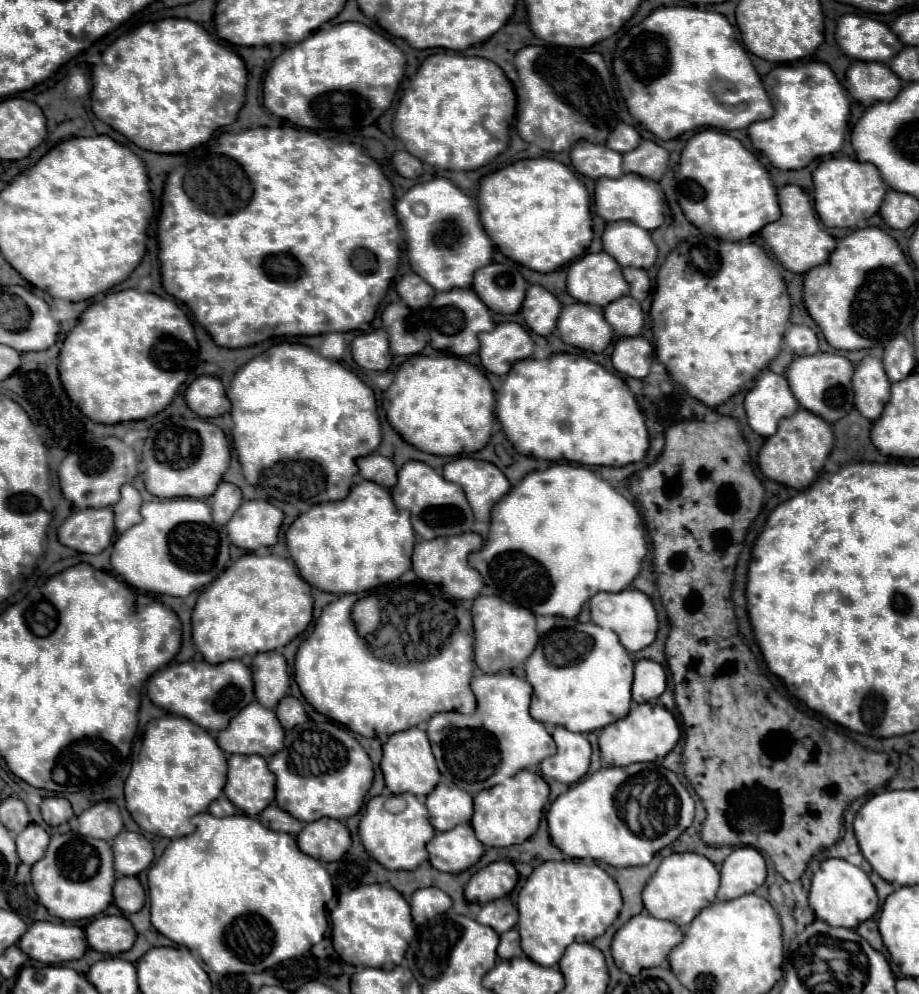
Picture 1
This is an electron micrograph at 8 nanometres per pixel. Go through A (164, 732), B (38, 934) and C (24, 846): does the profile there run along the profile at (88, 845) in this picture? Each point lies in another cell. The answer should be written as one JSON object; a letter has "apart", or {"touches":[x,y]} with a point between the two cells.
{"A":"apart","B":{"touches":[65,921]},"C":{"touches":[45,851]}}

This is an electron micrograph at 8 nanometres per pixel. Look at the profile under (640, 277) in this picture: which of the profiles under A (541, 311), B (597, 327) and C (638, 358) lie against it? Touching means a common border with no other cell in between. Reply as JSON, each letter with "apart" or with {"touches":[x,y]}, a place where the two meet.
{"A":"apart","B":"apart","C":"apart"}

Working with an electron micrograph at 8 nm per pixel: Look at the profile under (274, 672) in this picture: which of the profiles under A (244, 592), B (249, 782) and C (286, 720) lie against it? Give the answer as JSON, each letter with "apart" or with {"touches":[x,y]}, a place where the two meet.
{"A":{"touches":[263,652]},"B":"apart","C":{"touches":[279,702]}}

